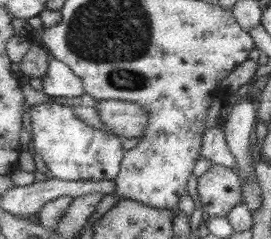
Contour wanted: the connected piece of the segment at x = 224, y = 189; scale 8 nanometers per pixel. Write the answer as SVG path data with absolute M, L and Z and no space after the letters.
M210 165L200 176L196 177L196 193L202 208L202 217L207 220L213 217L226 217L234 206L241 201L241 182L237 172L222 165Z

